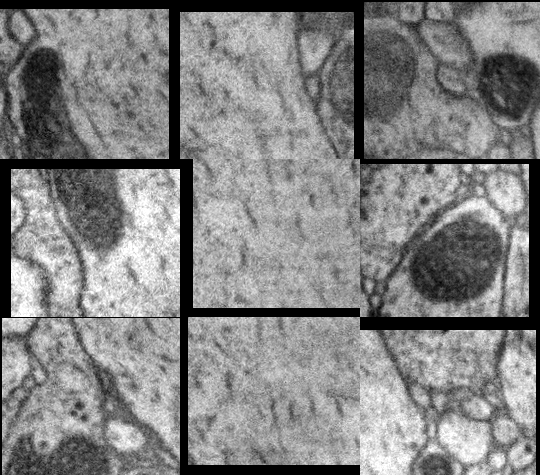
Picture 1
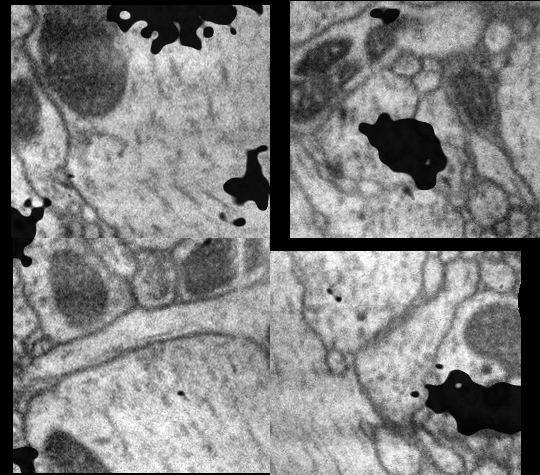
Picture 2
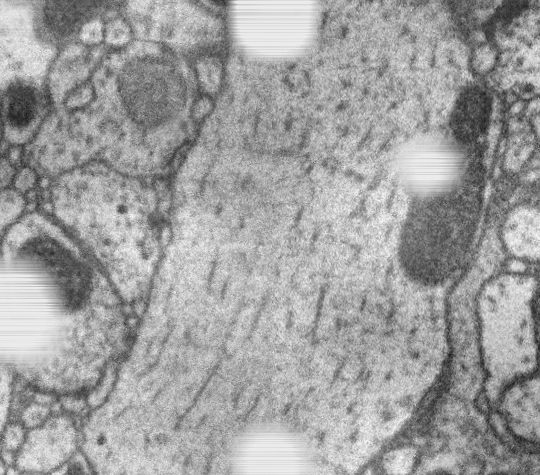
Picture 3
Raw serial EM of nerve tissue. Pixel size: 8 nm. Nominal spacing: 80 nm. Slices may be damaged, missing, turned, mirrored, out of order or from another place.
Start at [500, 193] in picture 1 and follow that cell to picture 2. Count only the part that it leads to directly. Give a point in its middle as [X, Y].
[497, 275]

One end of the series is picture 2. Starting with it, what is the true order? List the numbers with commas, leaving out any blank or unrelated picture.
2, 3, 1

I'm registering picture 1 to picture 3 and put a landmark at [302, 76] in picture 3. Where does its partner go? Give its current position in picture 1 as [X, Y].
[215, 61]

